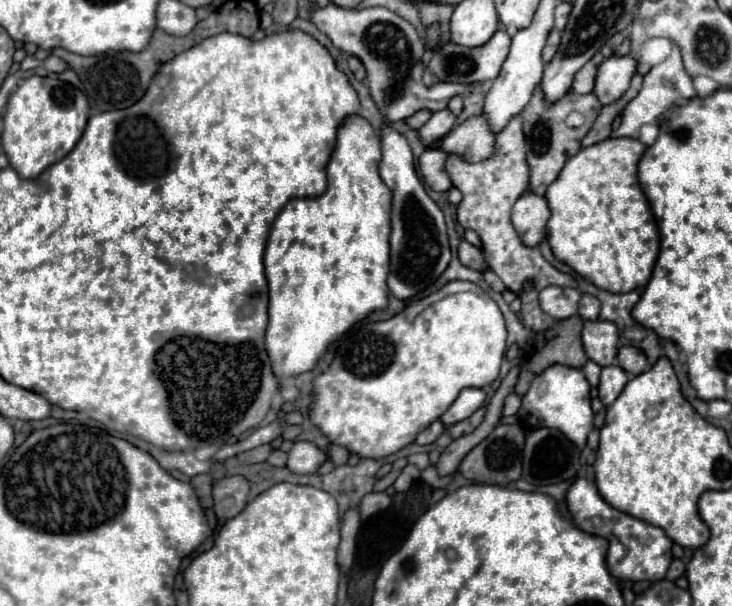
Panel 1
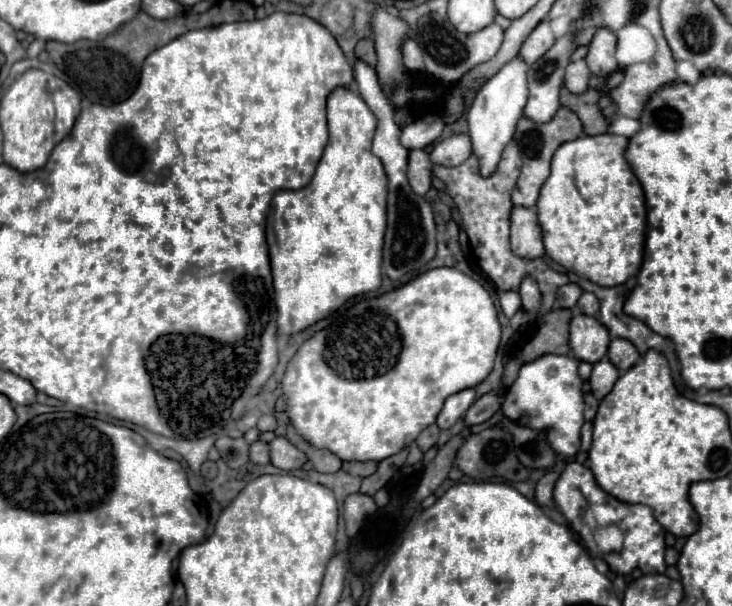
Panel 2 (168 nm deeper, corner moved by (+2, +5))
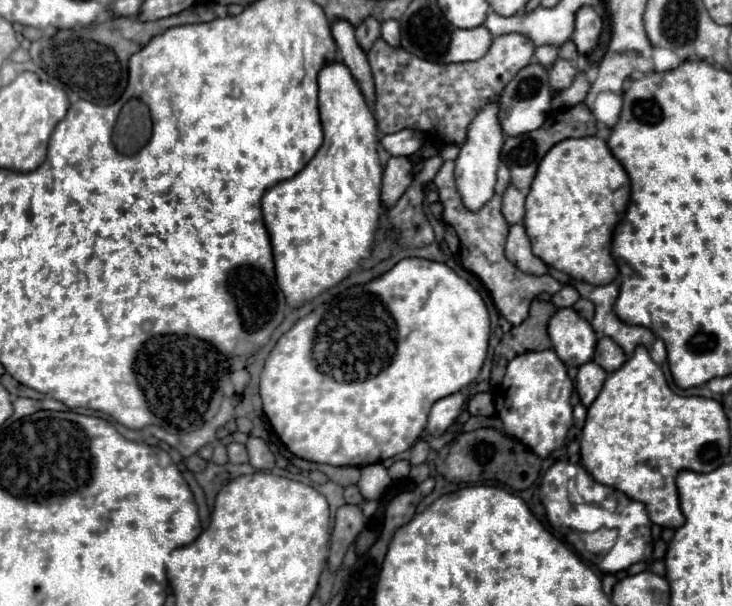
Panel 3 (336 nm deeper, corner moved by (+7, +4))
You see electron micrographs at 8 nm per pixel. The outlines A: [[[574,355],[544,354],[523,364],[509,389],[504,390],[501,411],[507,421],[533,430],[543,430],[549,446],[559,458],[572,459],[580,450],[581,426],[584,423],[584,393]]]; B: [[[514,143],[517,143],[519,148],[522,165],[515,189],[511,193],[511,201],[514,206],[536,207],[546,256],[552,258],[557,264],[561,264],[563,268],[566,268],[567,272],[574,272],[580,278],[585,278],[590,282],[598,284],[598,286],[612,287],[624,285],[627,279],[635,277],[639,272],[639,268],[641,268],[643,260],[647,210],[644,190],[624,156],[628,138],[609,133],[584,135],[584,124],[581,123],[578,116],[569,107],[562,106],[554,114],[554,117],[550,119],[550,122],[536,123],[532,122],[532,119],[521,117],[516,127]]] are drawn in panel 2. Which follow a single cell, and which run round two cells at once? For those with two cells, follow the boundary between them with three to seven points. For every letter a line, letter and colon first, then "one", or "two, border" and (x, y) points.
A: one
B: two, border (584, 135), (565, 141), (552, 154), (549, 175), (540, 186), (536, 206)

